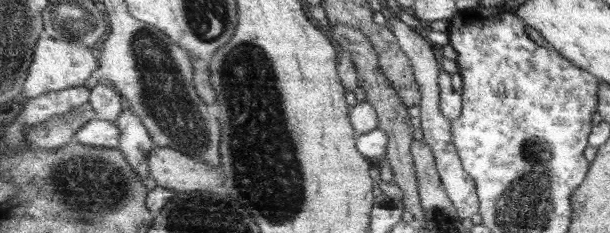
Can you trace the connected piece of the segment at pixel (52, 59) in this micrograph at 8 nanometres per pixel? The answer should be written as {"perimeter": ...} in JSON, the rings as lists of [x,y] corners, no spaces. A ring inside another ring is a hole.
{"perimeter":[[[50,36],[40,38],[30,65],[29,76],[22,95],[29,102],[36,97],[74,86],[86,85],[96,69],[100,69],[100,59],[94,55],[94,49],[86,44],[54,39]]]}

